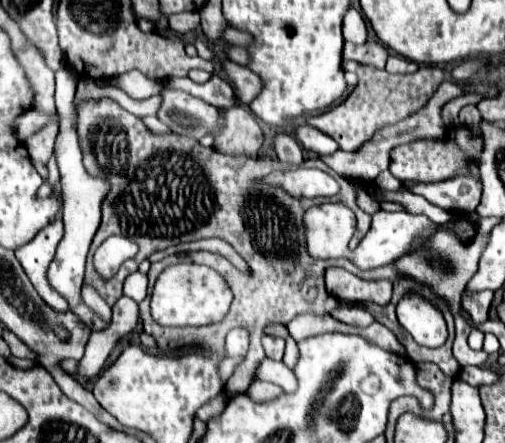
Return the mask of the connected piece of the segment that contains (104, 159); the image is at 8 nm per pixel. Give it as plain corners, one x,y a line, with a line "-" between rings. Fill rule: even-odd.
89,100
79,106
79,146
83,152
83,166
91,176
101,176
109,182
111,190
101,204
101,226
93,238
93,244
86,260
86,270
83,284
91,284
99,290
109,306
113,306
123,294
123,280
137,270
139,262
149,258
157,250
165,250
169,246
177,246
181,242
201,240
219,236
227,240
247,264
251,264
251,274
255,276
255,292
265,292
265,326
269,324
287,324
297,314
313,312
313,314
327,314
339,306
337,298
325,290
323,274
329,266
341,266
361,278
391,278
393,266
389,270
359,270
349,260
315,260
309,256
305,242
301,242
299,230
291,230
291,208
279,208
275,204
275,188
265,184
265,176
273,172
275,160
269,156
249,158
245,154
233,156
199,144
193,136
181,136
177,132
169,134
153,134
145,122
127,110
123,110
113,100
-
111,234
135,236
139,244
139,252
133,260
125,262
119,272
109,278
101,280
93,265
93,255
101,243

